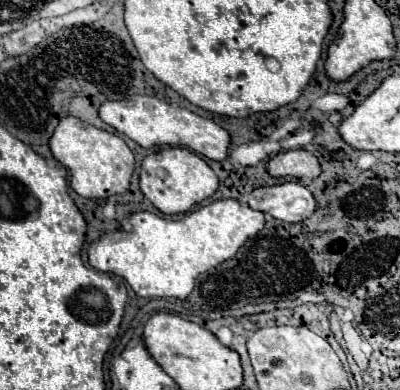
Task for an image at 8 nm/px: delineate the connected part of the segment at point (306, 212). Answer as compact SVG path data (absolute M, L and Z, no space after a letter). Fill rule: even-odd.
M284 182L276 186L256 188L248 196L248 206L270 214L282 222L302 222L316 210L316 200L308 188L298 182Z

